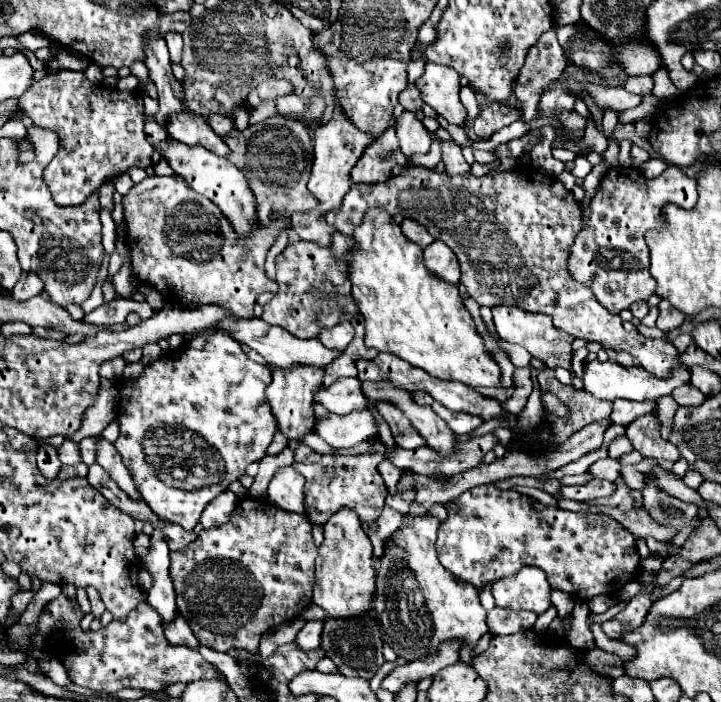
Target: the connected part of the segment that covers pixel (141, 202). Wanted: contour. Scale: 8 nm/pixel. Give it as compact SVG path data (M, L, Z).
M153 176L135 184L127 196L123 196L123 216L127 224L127 240L129 240L129 264L131 274L157 292L161 292L171 302L183 306L201 306L201 304L221 304L237 318L253 318L253 306L261 292L277 292L277 280L271 280L265 274L265 256L271 244L277 238L279 228L283 228L283 220L277 220L271 226L259 226L249 234L249 238L237 236L227 222L227 218L219 212L219 208L191 190L183 178L179 176Z

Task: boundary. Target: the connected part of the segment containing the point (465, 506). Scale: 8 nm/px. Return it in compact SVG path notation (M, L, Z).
M477 486L463 492L451 504L445 504L447 520L439 528L437 554L439 562L451 570L457 578L481 588L483 584L513 576L521 566L537 566L547 572L551 588L571 594L575 600L591 600L597 594L617 592L639 574L639 554L635 536L623 528L617 520L605 514L591 512L567 512L539 504L531 496L523 496L515 490L501 490L497 486Z

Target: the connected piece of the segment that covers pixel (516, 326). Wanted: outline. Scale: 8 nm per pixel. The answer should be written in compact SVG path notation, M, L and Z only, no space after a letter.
M495 306L495 308L491 308L491 312L493 312L497 334L503 340L523 346L533 358L543 360L549 368L555 368L555 366L561 364L561 368L571 370L573 336L567 336L565 332L559 332L551 324L551 316L543 316L543 314L535 314L535 312L523 312L521 308L511 308L511 306Z

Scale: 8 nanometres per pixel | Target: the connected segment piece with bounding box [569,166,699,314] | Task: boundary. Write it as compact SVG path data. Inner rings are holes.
M633 166L609 168L591 200L591 214L571 246L569 270L573 278L587 284L599 304L603 304L611 314L627 310L633 302L647 300L653 296L657 284L649 272L645 232L651 228L667 228L667 220L663 216L663 208L667 204L691 208L697 198L697 182L685 176L677 166L665 168L657 178L647 178Z

